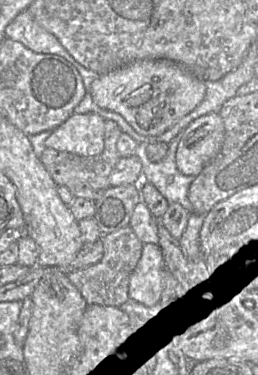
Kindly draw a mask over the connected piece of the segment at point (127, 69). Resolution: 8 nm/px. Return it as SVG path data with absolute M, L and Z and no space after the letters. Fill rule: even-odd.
M143 59L100 75L88 92L102 109L120 114L140 135L156 137L198 106L205 97L205 82L171 60Z

